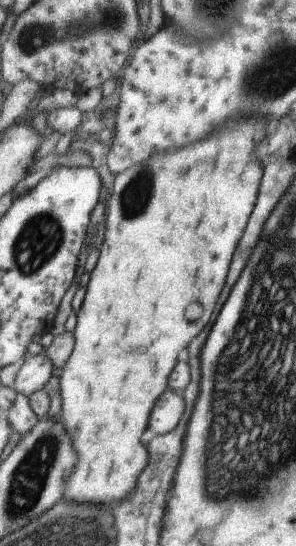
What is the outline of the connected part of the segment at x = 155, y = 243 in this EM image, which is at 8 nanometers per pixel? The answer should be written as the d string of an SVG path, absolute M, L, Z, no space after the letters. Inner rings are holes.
M250 118L244 122L238 120L236 126L232 126L232 128L228 126L228 130L224 128L224 134L216 134L216 138L212 138L212 142L202 142L202 146L186 146L186 148L180 148L178 152L170 152L170 154L168 152L154 154L148 159L148 162L143 161L144 166L136 164L115 178L113 194L107 203L105 216L107 229L100 249L99 262L96 270L91 273L87 297L82 310L78 313L78 323L75 330L77 347L61 378L63 408L60 415L68 426L74 442L78 444L80 454L82 454L80 456L82 462L76 468L74 476L70 478L70 486L68 486L68 494L66 494L68 500L114 502L114 500L124 500L128 496L128 492L136 490L136 482L150 462L150 452L148 452L148 446L142 442L142 436L148 430L154 406L160 400L160 396L168 390L168 380L170 380L174 368L178 366L178 356L184 350L184 346L188 348L190 342L194 342L196 336L200 336L204 332L204 328L210 324L210 320L218 308L220 294L226 286L232 258L234 258L234 254L246 234L248 222L250 222L252 212L258 204L258 196L260 196L260 188L262 188L262 180L264 180L264 166L256 158L256 148L269 137L273 120L274 118ZM198 304L202 304L202 308L204 308L204 318L202 318L202 322L192 322L192 320L188 320L188 310L190 310L190 306L198 306Z

